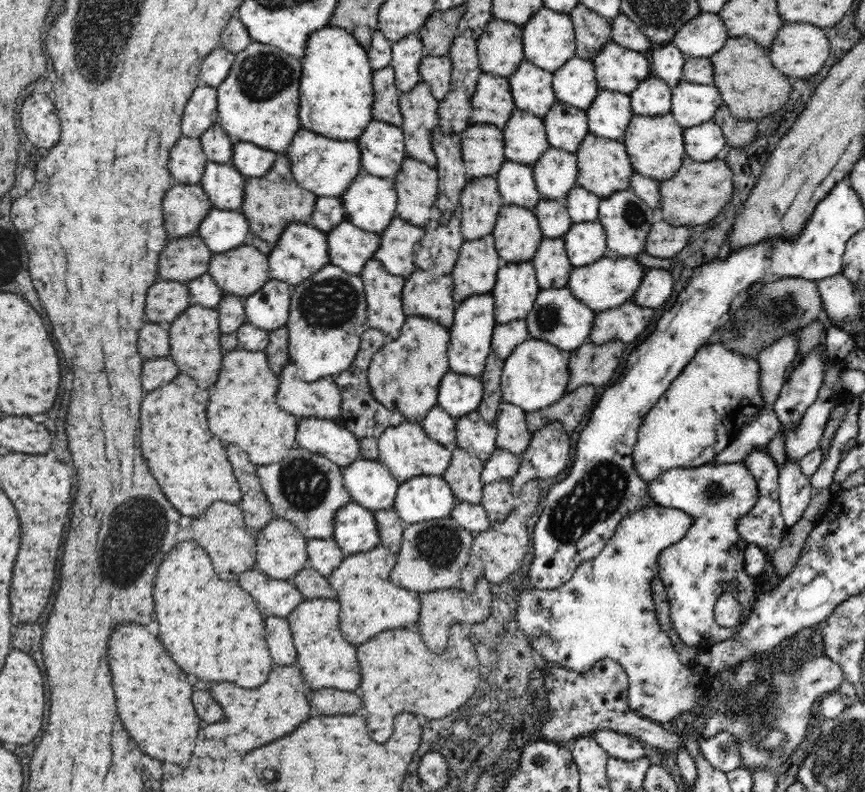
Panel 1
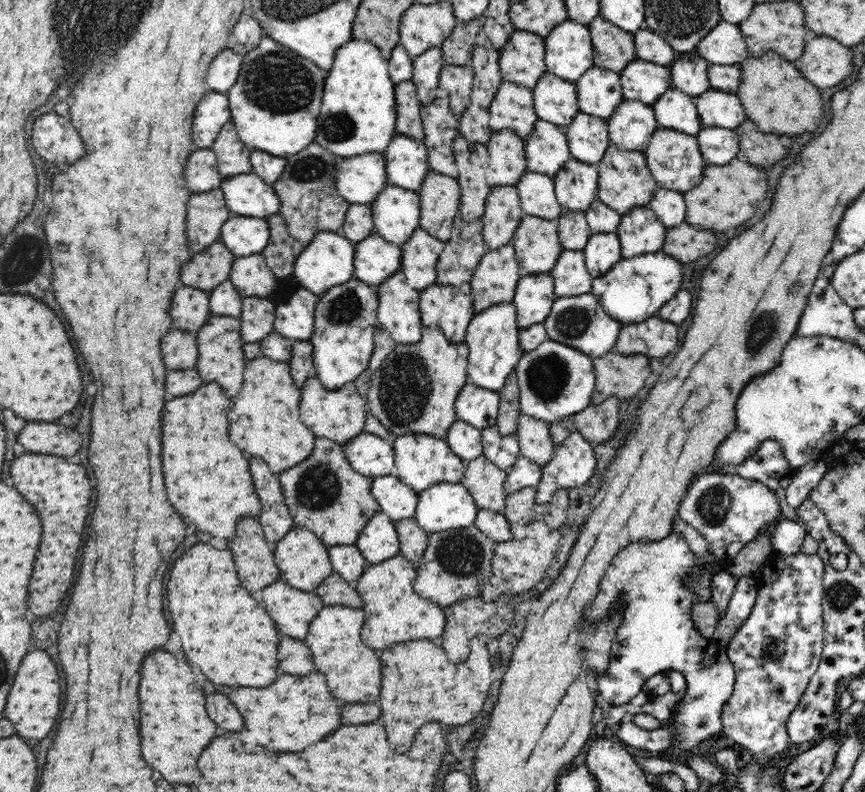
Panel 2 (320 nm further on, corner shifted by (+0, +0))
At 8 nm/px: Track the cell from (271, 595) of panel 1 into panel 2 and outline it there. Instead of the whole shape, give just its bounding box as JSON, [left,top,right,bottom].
[260,580,324,642]

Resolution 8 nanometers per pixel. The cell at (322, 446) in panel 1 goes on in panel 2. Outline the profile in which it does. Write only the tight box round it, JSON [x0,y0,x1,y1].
[343,431,396,477]

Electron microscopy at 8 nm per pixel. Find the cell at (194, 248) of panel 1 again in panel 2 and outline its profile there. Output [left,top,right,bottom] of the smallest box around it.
[182,240,236,292]

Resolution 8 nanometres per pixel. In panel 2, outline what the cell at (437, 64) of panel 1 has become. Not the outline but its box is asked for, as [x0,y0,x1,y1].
[440,64,474,117]

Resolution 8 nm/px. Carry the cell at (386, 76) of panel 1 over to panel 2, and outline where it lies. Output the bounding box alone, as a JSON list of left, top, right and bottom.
[395,82,425,142]

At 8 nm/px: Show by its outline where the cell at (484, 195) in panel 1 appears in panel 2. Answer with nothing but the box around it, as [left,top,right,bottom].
[481,187,523,250]

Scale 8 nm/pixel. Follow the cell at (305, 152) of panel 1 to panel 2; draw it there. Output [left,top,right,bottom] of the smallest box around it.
[335,153,388,204]

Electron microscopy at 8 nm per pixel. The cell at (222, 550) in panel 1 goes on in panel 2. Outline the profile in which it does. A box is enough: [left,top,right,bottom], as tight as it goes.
[230,518,280,592]

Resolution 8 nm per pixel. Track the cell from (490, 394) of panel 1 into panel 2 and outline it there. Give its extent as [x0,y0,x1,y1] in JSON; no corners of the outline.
[496,371,520,436]

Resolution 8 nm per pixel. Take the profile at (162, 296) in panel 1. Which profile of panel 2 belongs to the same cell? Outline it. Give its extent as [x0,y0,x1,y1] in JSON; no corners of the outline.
[172,286,212,330]

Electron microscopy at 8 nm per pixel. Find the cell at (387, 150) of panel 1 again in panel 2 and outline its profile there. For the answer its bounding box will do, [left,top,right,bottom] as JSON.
[383,134,430,193]

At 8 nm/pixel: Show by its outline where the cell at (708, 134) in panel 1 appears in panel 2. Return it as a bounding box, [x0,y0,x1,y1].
[696,127,739,166]

